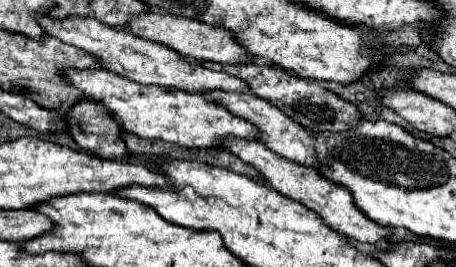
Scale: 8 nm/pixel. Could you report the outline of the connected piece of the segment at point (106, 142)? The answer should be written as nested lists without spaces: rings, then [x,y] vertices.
[[[79,102],[69,114],[69,134],[75,142],[107,160],[127,160],[129,150],[123,140],[123,126],[97,102]]]

